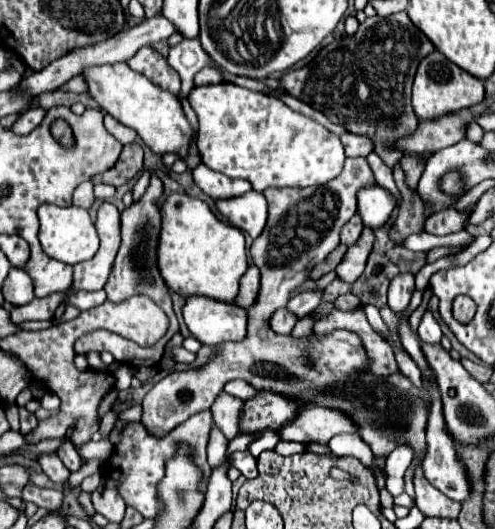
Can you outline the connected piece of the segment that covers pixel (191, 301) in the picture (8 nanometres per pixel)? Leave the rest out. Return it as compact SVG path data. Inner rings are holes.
M189 296L183 306L183 320L193 338L207 346L243 340L247 334L247 312L233 302Z

